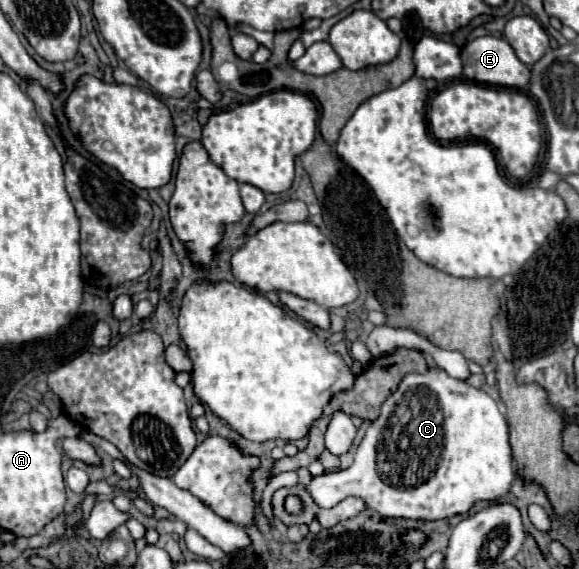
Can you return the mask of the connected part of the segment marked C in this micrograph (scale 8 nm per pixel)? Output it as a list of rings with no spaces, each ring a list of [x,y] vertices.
[[[429,367],[427,373],[405,375],[399,389],[381,405],[381,413],[369,423],[351,467],[313,477],[305,491],[323,509],[355,495],[385,517],[435,521],[467,513],[475,501],[495,501],[505,495],[515,477],[511,455],[509,427],[497,403],[485,391],[449,377],[439,367]]]

